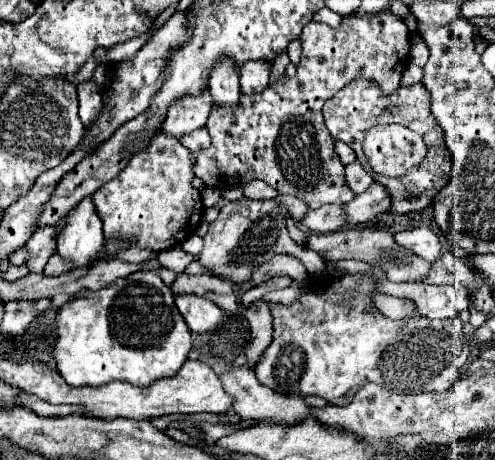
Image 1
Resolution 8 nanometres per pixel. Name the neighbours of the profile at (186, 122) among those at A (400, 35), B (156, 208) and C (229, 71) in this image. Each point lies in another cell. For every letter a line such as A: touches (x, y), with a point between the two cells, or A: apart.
A: touches (207, 115)
B: touches (171, 135)
C: touches (210, 94)

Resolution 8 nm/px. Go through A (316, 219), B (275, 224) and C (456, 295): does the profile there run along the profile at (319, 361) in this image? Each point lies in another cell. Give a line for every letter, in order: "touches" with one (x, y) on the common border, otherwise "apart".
A: apart
B: touches (317, 275)
C: touches (427, 316)

